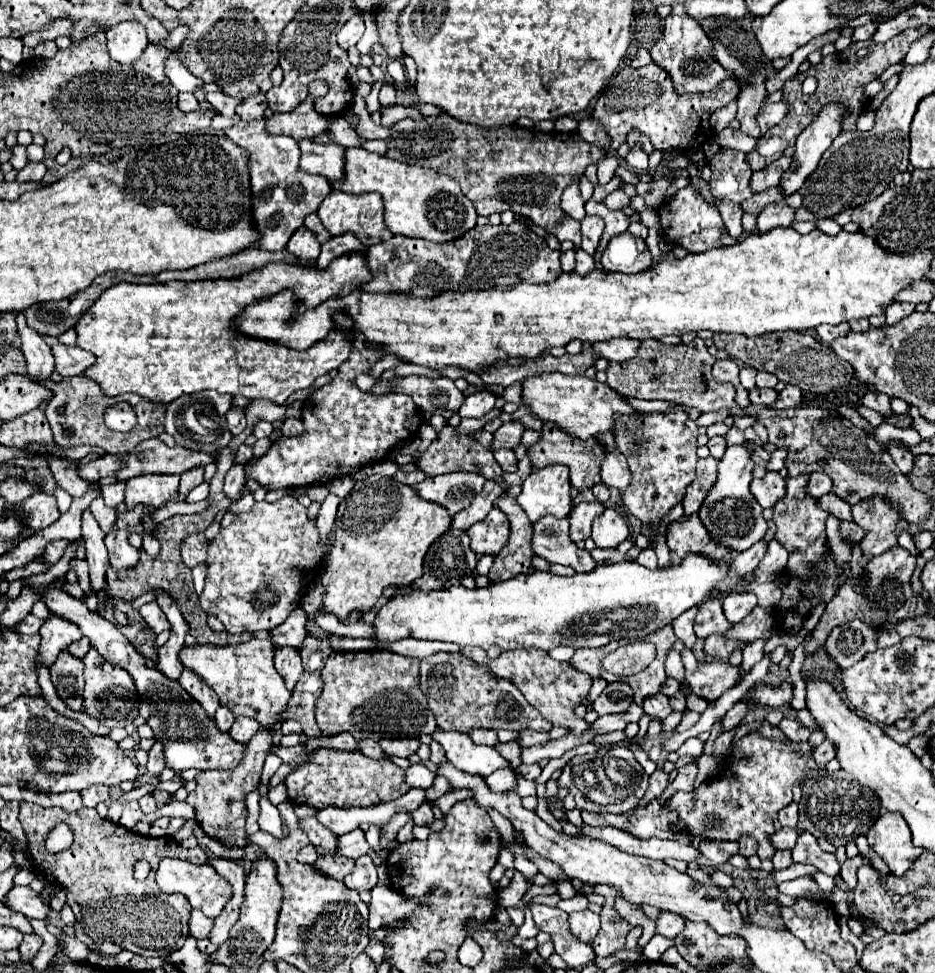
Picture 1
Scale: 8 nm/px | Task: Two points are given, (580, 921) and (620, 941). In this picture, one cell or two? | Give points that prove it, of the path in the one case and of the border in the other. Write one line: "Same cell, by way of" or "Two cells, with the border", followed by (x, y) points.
Two cells, with the border (592, 945), (601, 928), (600, 915)

